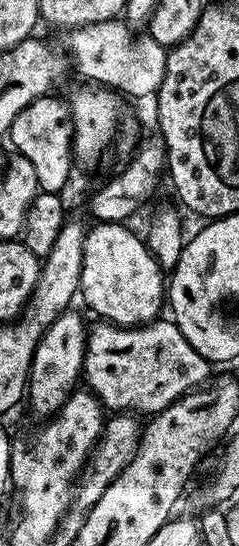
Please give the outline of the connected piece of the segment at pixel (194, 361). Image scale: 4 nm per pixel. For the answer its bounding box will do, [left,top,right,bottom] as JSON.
[82,318,211,414]

